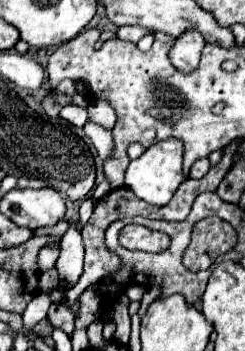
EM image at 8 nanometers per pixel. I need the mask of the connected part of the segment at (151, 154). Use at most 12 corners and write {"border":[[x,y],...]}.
{"border":[[165,139],[129,163],[125,187],[165,205],[185,181],[183,147]]}

